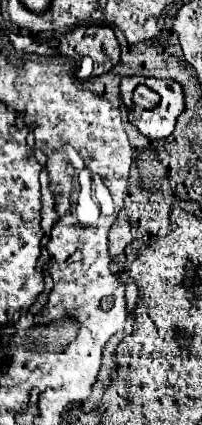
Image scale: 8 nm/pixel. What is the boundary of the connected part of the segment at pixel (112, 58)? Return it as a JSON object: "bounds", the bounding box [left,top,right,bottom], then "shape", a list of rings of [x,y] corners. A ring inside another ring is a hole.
{"bounds":[76,26,120,76],"shape":[[[82,26],[76,30],[76,52],[94,60],[92,76],[100,76],[120,62],[120,44],[108,26]]]}

